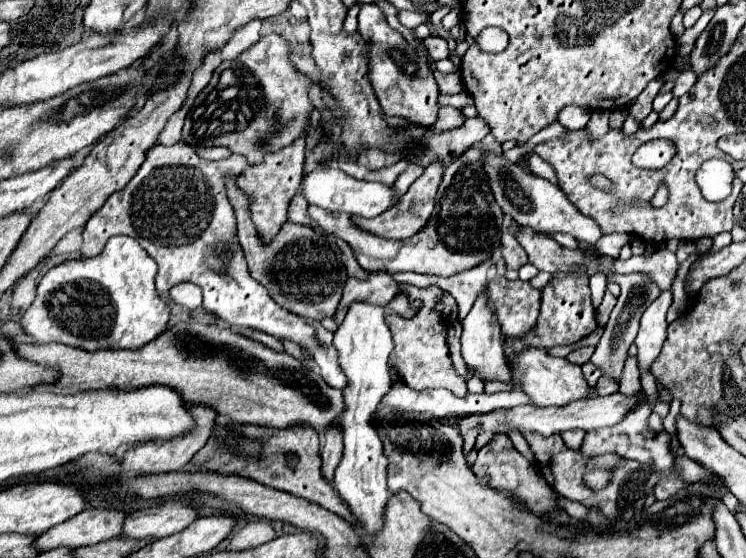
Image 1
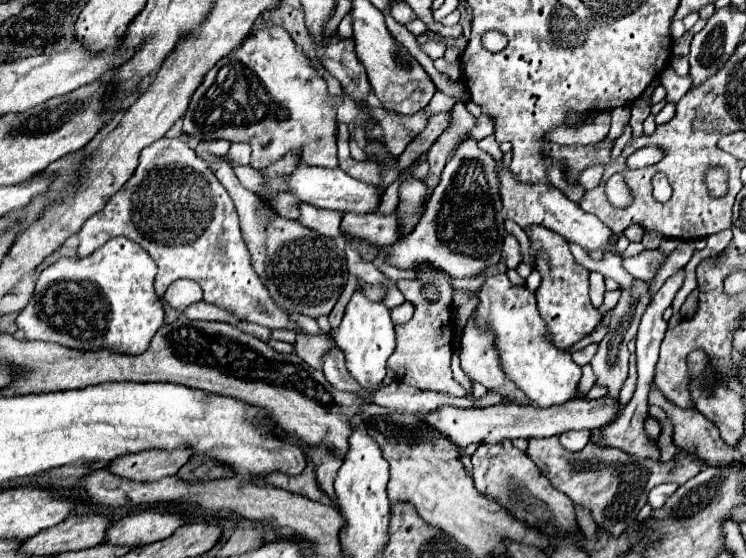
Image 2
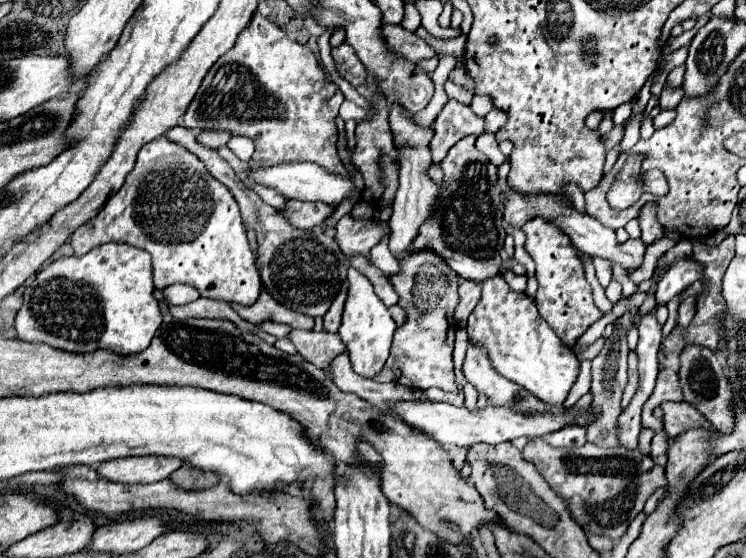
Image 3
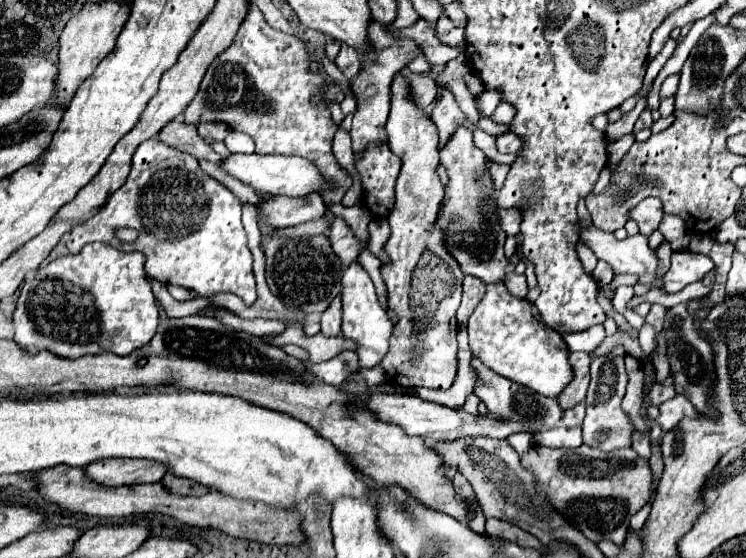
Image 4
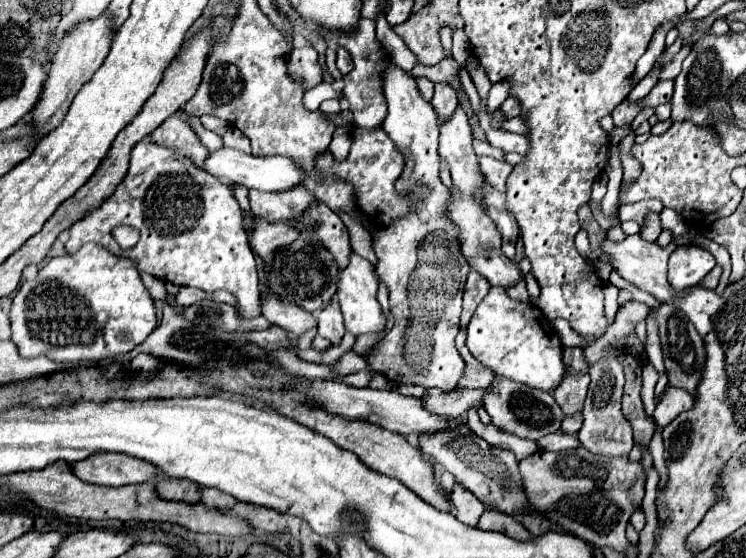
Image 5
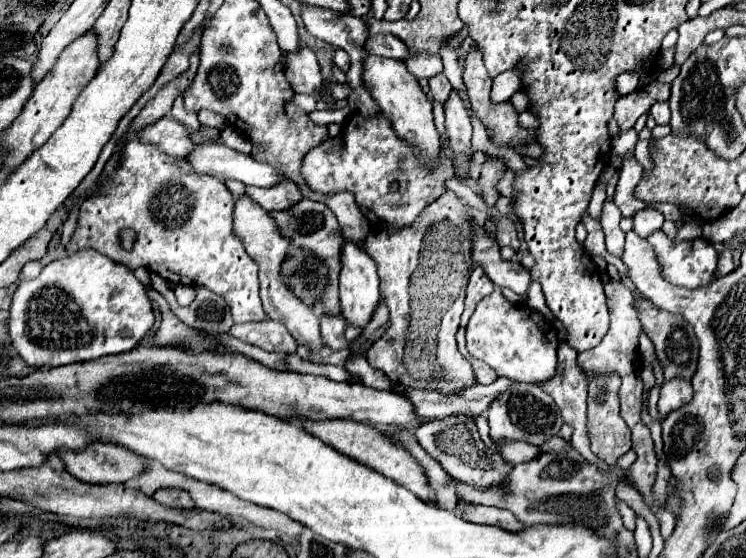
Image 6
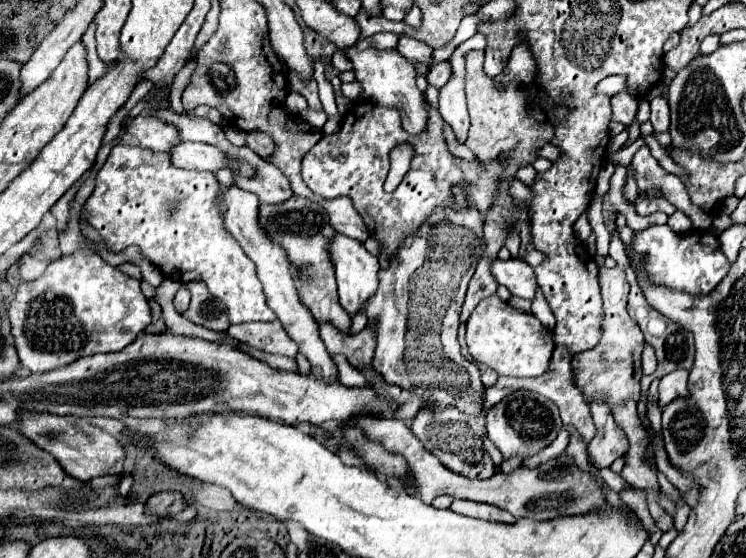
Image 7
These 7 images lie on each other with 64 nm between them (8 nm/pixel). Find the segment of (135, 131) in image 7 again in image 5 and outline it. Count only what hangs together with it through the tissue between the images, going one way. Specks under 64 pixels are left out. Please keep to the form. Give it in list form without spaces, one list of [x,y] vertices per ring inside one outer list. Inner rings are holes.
[[[170,116],[160,128],[156,128],[156,132],[152,132],[150,138],[156,144],[162,144],[176,152],[182,152],[198,168],[204,168],[204,160],[210,154],[210,150],[206,146],[202,146],[202,142],[196,136],[196,132],[192,130],[192,126],[178,116]]]

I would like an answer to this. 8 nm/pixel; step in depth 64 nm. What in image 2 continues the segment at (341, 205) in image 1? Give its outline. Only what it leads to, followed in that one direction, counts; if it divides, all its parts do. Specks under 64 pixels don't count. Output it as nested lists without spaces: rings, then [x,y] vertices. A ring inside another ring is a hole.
[[[298,166],[296,172],[288,178],[290,192],[296,194],[302,202],[308,202],[316,208],[338,210],[338,212],[354,212],[354,214],[374,214],[380,208],[382,192],[374,184],[360,182],[348,176],[340,168],[318,168],[318,166]]]

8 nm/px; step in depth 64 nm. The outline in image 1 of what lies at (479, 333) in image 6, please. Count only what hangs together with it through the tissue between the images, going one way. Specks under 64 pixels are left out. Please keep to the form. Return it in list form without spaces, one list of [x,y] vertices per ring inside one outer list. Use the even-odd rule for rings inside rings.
[[[496,276],[488,284],[488,296],[496,316],[500,318],[504,338],[522,336],[536,324],[542,290],[534,288],[530,282],[510,282],[504,276]],[[526,348],[512,366],[512,374],[520,378],[522,390],[532,398],[536,406],[566,406],[576,400],[584,400],[590,396],[592,388],[588,386],[586,378],[582,376],[580,366],[570,364],[564,358],[552,358],[546,354],[546,350],[538,348]]]

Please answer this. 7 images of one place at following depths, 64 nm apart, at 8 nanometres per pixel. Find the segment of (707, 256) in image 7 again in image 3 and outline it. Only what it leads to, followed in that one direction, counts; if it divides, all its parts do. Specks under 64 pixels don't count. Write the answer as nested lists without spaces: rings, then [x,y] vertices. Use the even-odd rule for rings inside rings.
[[[690,258],[676,262],[660,280],[658,290],[656,290],[656,306],[668,304],[680,290],[690,286],[692,282],[700,280],[702,276],[702,266]]]

